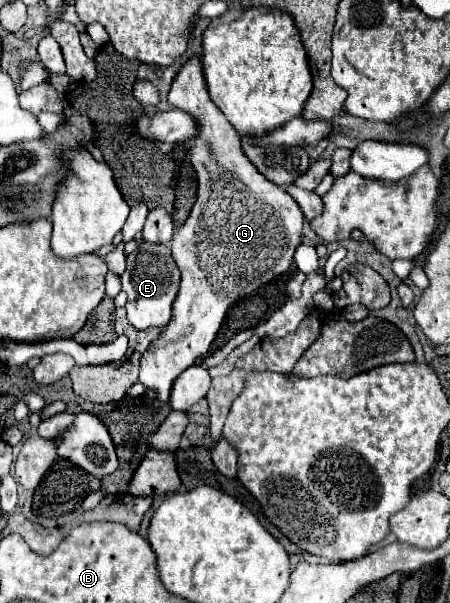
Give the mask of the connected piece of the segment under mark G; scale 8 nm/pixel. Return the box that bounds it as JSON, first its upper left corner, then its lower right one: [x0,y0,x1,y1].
[139,58,303,402]

